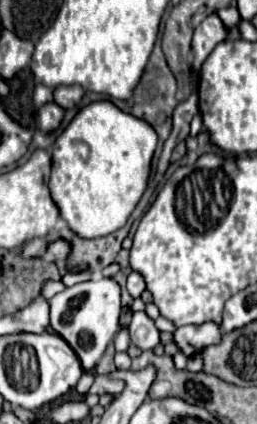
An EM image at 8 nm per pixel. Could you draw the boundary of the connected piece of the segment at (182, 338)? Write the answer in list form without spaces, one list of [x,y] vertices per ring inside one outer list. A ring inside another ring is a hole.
[[[203,323],[203,325],[183,325],[173,331],[175,345],[189,357],[195,351],[201,351],[203,347],[209,347],[213,343],[219,343],[221,331],[215,323]]]

